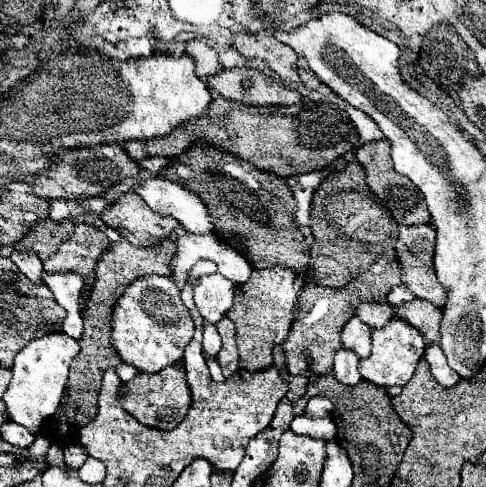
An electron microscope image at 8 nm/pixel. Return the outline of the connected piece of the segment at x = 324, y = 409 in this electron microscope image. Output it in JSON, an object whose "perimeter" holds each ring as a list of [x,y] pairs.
{"perimeter":[[[312,396],[310,402],[304,408],[304,414],[312,416],[312,418],[326,418],[326,416],[332,414],[332,410],[334,410],[334,404],[332,404],[330,398],[326,398],[326,396]]]}

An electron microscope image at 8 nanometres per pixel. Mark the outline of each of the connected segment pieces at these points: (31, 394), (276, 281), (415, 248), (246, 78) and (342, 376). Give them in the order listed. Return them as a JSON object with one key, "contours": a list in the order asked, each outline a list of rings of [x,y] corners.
{"contours":[[[[64,332],[46,334],[38,340],[28,342],[14,358],[14,380],[4,392],[4,402],[8,406],[8,418],[28,428],[32,434],[42,430],[42,424],[58,410],[60,398],[66,390],[70,360],[80,352],[74,338]]],[[[288,266],[252,270],[250,280],[238,286],[238,292],[234,296],[234,306],[232,310],[228,310],[226,316],[236,324],[240,368],[256,372],[272,366],[272,348],[282,344],[290,332],[294,320],[296,294],[300,286],[302,286],[300,276]]],[[[400,226],[398,228],[396,254],[402,268],[400,280],[406,288],[414,292],[416,298],[428,300],[438,308],[444,306],[444,290],[436,282],[436,272],[432,266],[434,254],[434,228],[424,226]]],[[[234,68],[208,76],[206,84],[222,98],[248,106],[292,106],[300,94],[252,68]]],[[[340,348],[334,356],[334,376],[336,380],[342,380],[344,384],[358,384],[358,380],[362,380],[358,368],[358,356],[352,350],[344,350]]]]}

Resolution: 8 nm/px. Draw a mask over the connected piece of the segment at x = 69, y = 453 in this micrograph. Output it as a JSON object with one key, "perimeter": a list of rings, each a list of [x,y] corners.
{"perimeter":[[[68,444],[64,448],[64,460],[72,468],[80,468],[80,464],[84,464],[86,458],[88,458],[88,452],[80,444]]]}

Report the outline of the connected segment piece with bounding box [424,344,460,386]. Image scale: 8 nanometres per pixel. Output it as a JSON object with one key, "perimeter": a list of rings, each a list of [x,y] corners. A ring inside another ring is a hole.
{"perimeter":[[[430,344],[426,346],[426,354],[424,358],[430,364],[432,376],[442,384],[442,386],[454,386],[460,380],[460,374],[456,370],[452,370],[446,362],[446,356],[442,352],[442,348],[438,344]]]}

